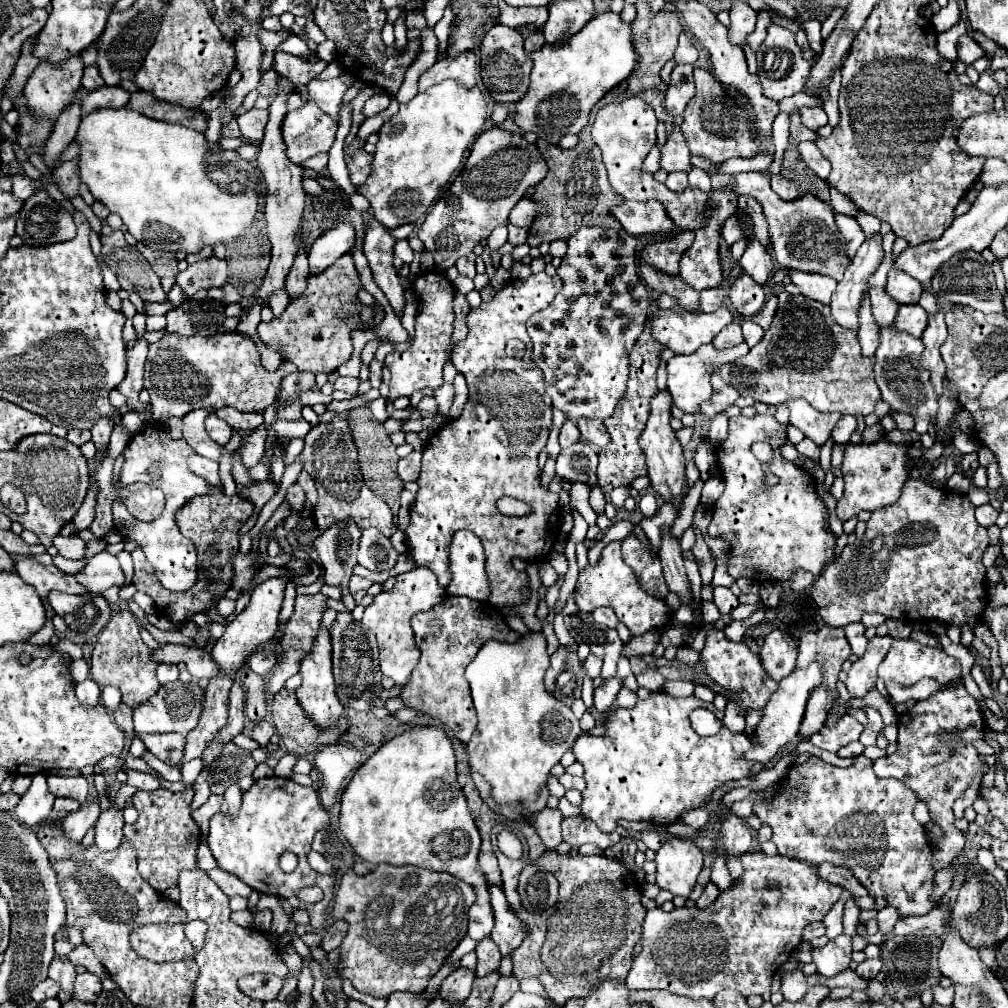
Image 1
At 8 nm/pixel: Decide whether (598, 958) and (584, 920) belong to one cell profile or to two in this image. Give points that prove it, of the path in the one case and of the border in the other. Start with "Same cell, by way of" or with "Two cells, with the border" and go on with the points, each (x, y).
Same cell, by way of (607, 943)

